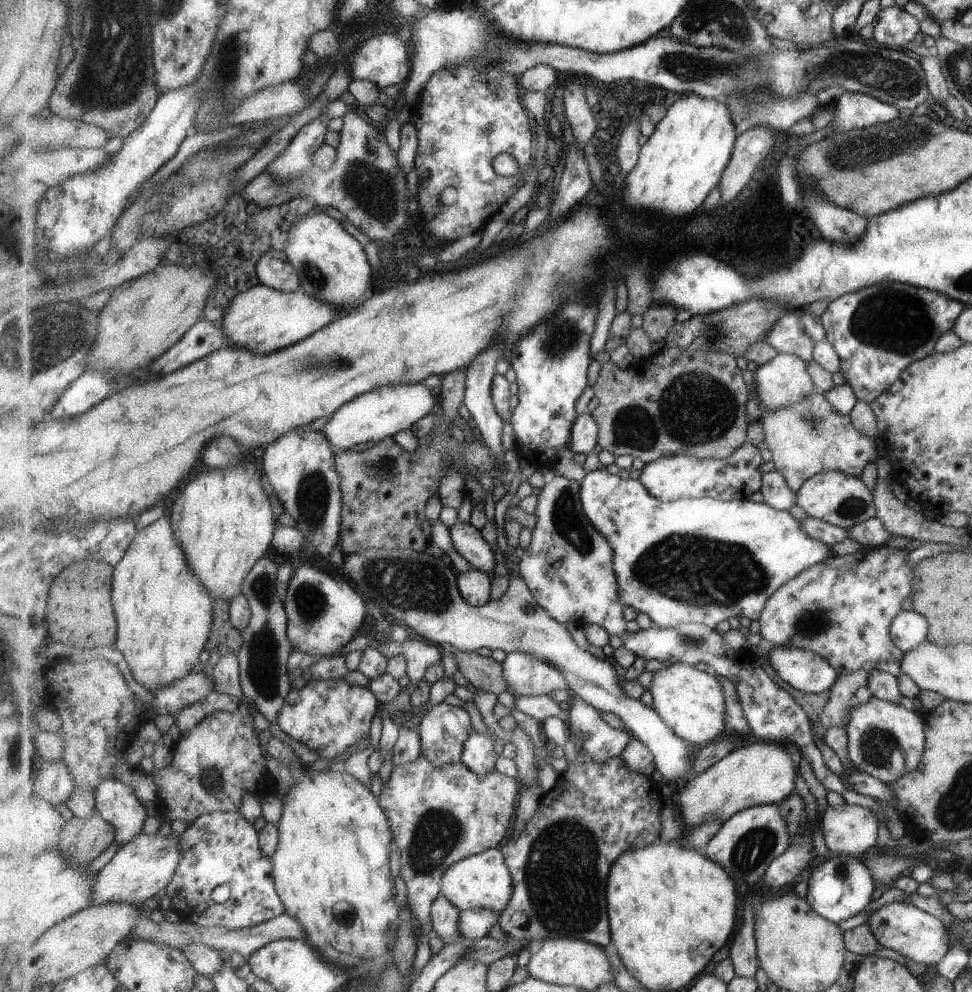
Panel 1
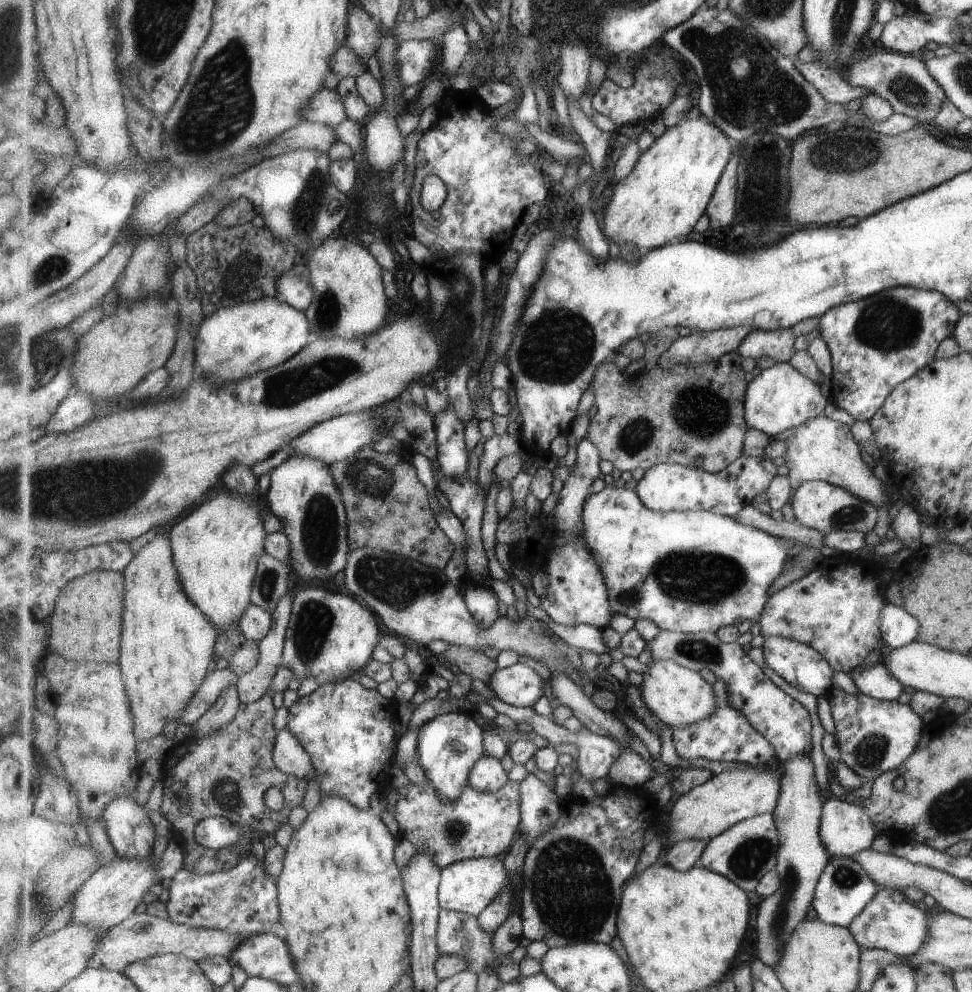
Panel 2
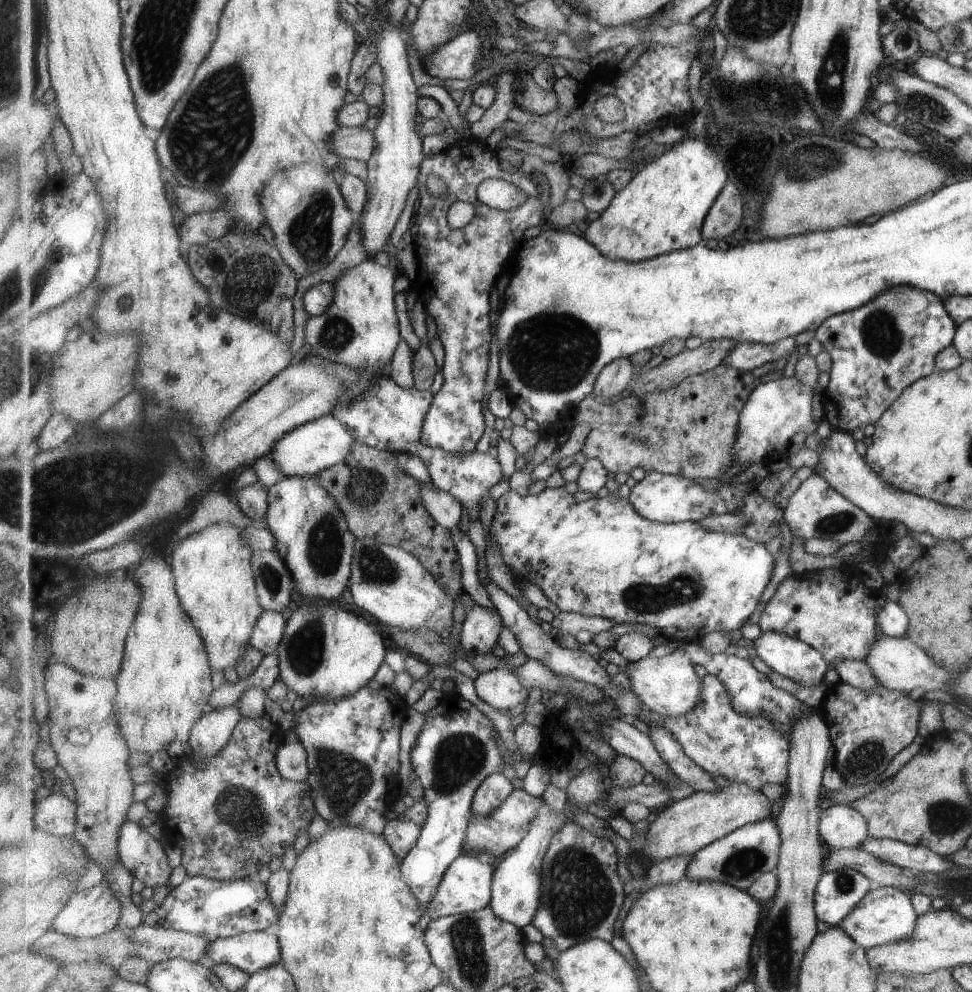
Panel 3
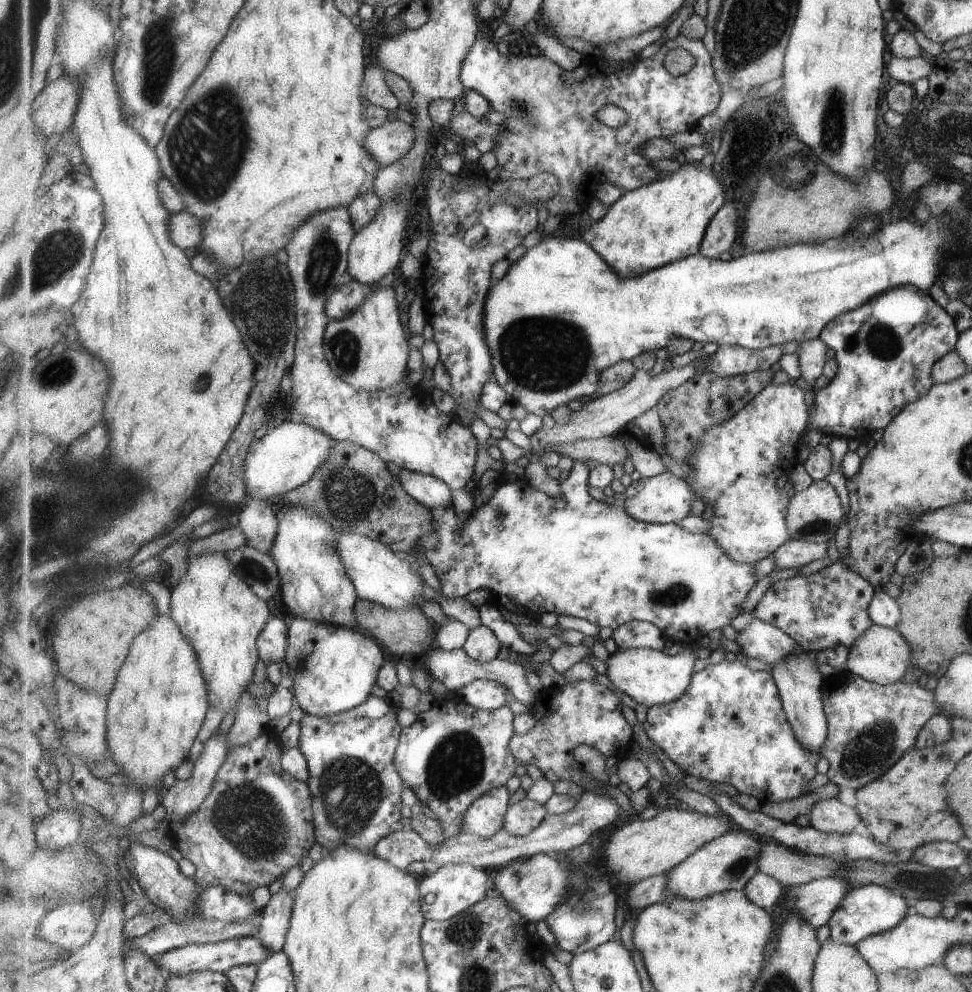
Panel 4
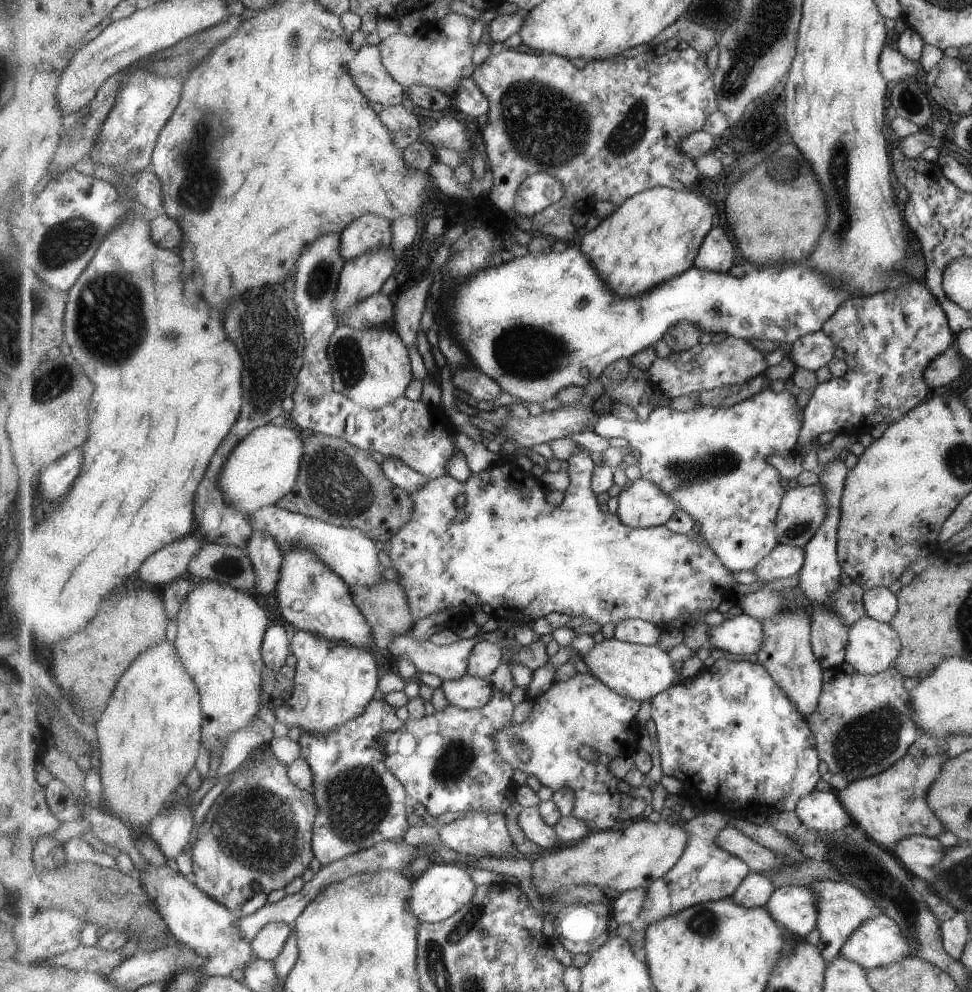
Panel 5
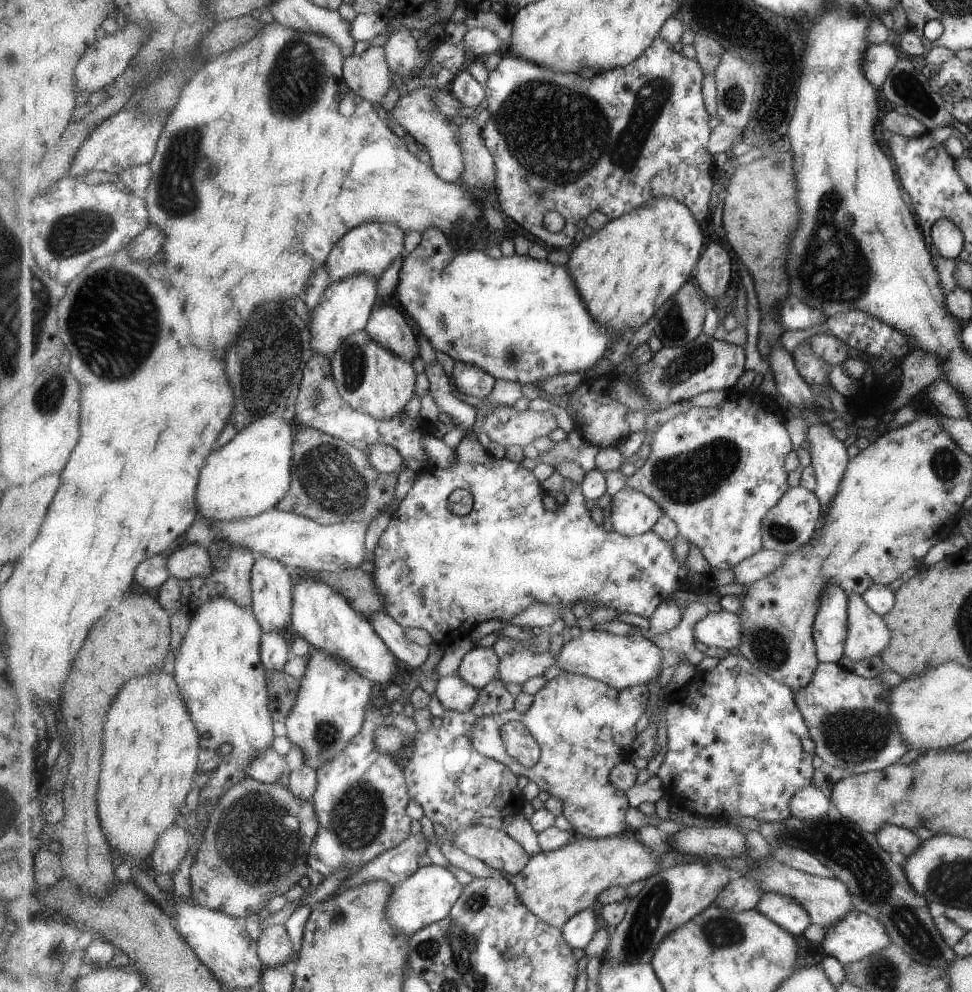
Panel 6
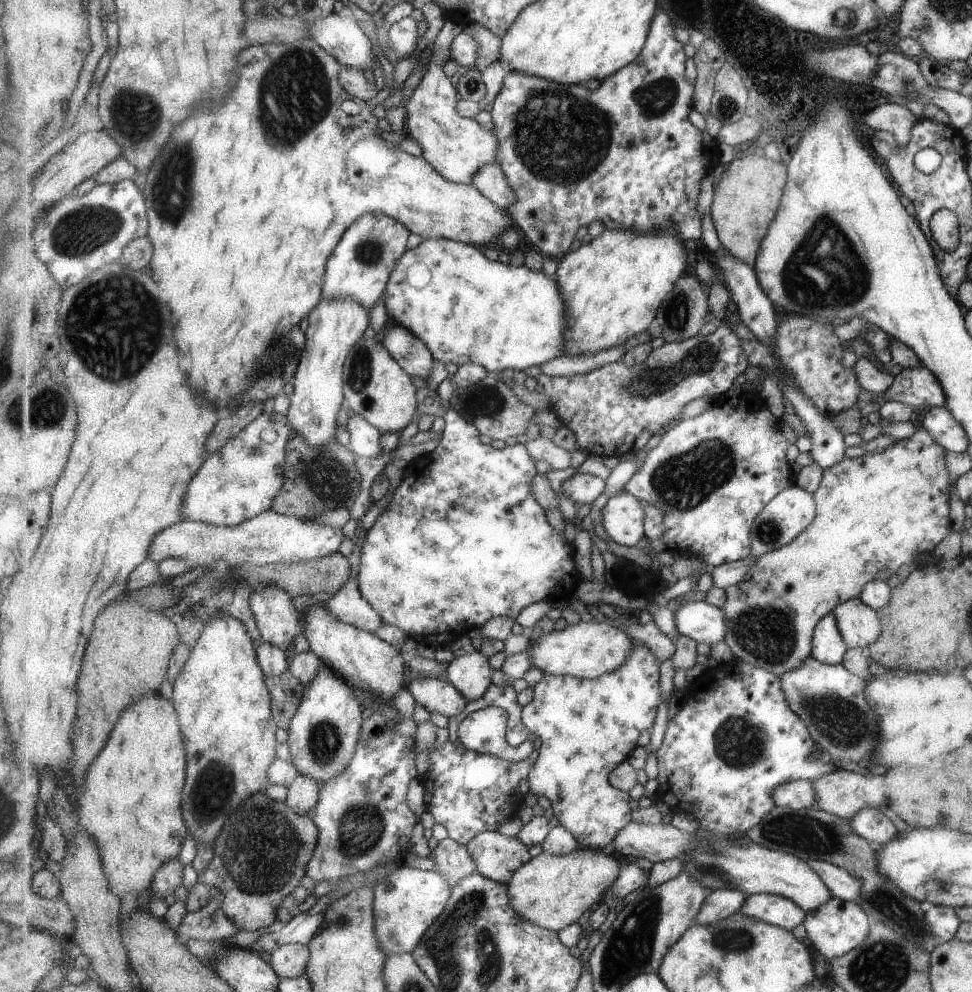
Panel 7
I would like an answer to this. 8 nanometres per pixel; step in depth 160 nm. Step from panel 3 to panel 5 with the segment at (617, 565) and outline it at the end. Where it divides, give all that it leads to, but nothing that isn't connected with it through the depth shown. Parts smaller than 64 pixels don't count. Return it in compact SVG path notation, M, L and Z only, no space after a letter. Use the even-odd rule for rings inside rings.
M579 449L575 451L568 460L568 468L566 472L569 478L569 484L563 491L563 499L558 506L549 504L547 500L547 490L543 487L541 481L533 474L533 472L524 472L517 467L513 460L503 459L497 462L493 468L481 472L479 476L472 474L464 482L460 482L457 478L445 475L436 479L431 479L426 486L420 486L413 494L415 501L412 517L397 531L397 534L384 544L392 567L398 572L398 583L403 585L408 603L416 622L423 621L424 618L431 617L432 614L444 613L452 611L453 618L473 616L469 613L471 608L475 611L482 610L491 614L496 619L502 615L513 622L520 622L523 616L531 617L531 620L547 616L551 612L561 612L571 617L581 616L587 622L597 622L599 625L614 622L619 624L625 619L643 619L658 625L661 629L670 631L674 626L674 620L679 617L685 617L691 623L698 618L699 615L711 610L717 610L721 606L721 602L727 599L737 600L738 597L733 591L735 588L734 571L729 570L719 558L719 555L711 548L711 545L704 540L698 543L693 537L674 533L667 528L667 525L659 525L656 527L647 527L636 529L627 526L618 514L610 514L603 512L599 506L599 498L592 487L592 478L597 463L593 460L591 452L587 449ZM458 493L464 493L466 496L466 504L462 508L457 508L455 504L455 496Z

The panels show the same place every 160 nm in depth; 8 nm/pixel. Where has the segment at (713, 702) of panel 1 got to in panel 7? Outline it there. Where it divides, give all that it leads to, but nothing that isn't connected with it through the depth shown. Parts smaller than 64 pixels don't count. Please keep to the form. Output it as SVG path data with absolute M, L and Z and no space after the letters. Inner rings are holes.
M596 620L590 622L579 622L579 624L568 625L564 630L555 630L551 634L541 636L539 640L532 641L530 637L529 650L533 654L533 664L539 667L544 674L552 673L560 676L575 676L583 679L595 679L611 672L617 672L619 666L623 666L627 660L633 656L633 646L635 646L635 639L631 638L625 630L612 625L611 622L599 623Z

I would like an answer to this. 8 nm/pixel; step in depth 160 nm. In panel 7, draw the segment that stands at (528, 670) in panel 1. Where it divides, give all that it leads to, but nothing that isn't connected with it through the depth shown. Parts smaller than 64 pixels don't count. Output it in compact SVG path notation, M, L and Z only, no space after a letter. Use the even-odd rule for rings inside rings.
M420 674L412 680L407 690L415 696L416 702L423 704L430 712L438 712L446 717L459 716L468 706L467 698L455 684L423 677Z

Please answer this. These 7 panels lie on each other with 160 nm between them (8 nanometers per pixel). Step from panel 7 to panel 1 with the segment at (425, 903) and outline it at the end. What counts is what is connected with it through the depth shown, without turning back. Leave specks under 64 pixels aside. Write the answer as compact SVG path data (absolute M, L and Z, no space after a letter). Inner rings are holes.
M501 848L483 851L460 860L442 878L440 892L461 911L487 909L502 913L509 906L514 891L512 871Z

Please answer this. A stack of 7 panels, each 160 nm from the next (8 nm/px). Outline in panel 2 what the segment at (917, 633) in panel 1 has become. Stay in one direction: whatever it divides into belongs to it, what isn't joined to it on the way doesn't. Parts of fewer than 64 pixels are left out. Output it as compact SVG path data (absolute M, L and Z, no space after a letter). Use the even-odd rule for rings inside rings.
M885 603L880 623L881 638L889 650L903 646L917 636L917 619L895 604Z

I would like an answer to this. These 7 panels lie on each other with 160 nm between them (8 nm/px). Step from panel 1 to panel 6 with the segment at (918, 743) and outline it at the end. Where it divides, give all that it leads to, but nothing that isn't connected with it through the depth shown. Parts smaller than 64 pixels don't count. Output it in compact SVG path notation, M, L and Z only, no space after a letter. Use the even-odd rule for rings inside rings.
M820 663L812 681L796 690L796 703L804 714L810 734L816 742L816 754L825 764L837 768L847 768L850 774L880 771L896 763L907 751L903 738L898 733L895 719L888 707L889 687L878 680L864 679L852 670L837 663Z

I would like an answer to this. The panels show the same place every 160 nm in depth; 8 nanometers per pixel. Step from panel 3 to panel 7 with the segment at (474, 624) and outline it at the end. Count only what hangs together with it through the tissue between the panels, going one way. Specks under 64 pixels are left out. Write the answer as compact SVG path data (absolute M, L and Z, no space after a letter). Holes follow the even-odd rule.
M475 651L457 657L447 670L447 681L457 686L457 690L467 698L467 703L478 700L493 684L495 670L489 664L489 658Z

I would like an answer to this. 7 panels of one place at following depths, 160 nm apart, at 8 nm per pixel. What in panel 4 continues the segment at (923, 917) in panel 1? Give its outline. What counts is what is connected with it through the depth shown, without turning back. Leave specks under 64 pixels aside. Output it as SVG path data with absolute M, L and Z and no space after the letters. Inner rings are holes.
M868 884L850 888L847 894L840 900L839 906L832 912L831 918L826 922L831 942L844 945L857 945L861 939L870 934L881 932L882 930L895 926L906 914L911 913L907 910L904 899L900 895L893 894L887 887L881 885Z

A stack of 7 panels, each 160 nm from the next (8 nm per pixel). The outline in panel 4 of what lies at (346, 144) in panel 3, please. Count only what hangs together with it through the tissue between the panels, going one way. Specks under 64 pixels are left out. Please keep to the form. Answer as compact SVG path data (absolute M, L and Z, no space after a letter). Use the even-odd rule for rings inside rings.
M395 119L380 127L372 128L366 137L368 151L382 164L390 165L405 156L416 142L416 130L412 124Z

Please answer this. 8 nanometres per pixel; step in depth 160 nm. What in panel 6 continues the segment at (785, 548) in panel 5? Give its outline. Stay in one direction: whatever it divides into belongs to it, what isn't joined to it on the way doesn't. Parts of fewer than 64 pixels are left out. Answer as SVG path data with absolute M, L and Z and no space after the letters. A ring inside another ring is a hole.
M761 549L757 554L746 558L739 566L733 569L735 583L752 585L765 578L776 568L779 568L786 559L786 555L779 551Z

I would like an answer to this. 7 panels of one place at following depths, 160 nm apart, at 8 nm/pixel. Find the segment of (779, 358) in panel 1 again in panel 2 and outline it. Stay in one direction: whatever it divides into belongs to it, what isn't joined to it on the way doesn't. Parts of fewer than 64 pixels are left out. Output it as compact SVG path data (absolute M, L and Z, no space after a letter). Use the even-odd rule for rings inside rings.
M790 362L777 363L763 370L756 372L756 375L750 383L748 383L748 393L746 394L746 419L748 428L754 428L766 434L770 439L791 427L798 427L806 423L813 417L823 415L825 410L825 401L827 394L822 391L822 386L812 378L807 378L801 374Z

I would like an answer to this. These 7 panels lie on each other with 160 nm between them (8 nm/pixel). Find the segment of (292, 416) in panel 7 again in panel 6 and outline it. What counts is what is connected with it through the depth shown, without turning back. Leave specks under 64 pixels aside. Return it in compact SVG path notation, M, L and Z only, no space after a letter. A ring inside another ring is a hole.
M360 274L344 281L330 284L321 297L321 302L312 312L310 329L312 332L312 347L315 353L330 357L331 360L340 350L347 338L353 333L362 331L370 323L372 312L376 308L378 295L378 280L370 275Z

